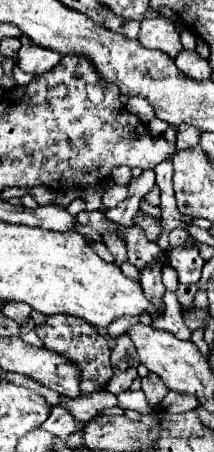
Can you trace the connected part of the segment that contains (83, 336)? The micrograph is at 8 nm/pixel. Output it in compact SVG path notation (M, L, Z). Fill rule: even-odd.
M56 314L46 317L46 321L36 325L38 337L44 341L46 349L58 351L60 355L68 357L82 369L82 385L94 385L94 391L102 391L106 387L106 381L112 377L112 365L110 365L110 345L108 339L102 337L92 325L86 325L86 321L71 315Z

